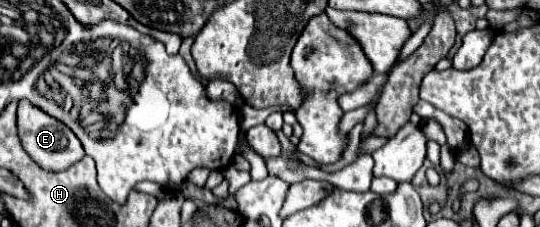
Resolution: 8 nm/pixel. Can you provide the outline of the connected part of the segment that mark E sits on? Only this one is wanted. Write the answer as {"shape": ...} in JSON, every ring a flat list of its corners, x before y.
{"shape":[[22,100,18,104,18,134,20,134,22,146,28,152,28,156,34,162,38,162,44,170,52,170,52,172,66,170,84,158,84,148,80,140,76,138,76,134,66,124,62,124,56,118,50,118,46,112,30,104,28,100]]}

